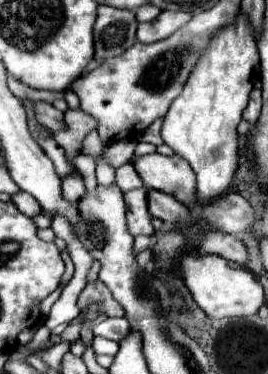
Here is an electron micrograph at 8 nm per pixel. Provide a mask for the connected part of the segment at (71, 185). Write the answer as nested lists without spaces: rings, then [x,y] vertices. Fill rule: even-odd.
[[[72,168],[72,174],[62,178],[62,194],[68,202],[76,204],[76,200],[80,200],[80,196],[84,196],[84,180],[80,176],[80,172],[76,168]]]

